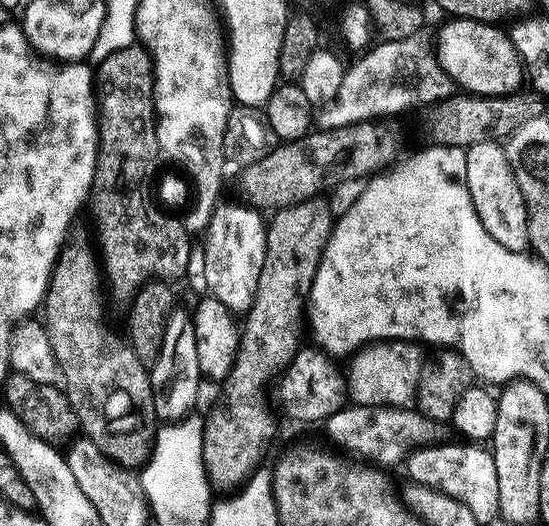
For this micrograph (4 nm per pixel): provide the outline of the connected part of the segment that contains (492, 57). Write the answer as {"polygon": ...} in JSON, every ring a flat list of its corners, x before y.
{"polygon":[[450,17,448,21,437,34,435,61,462,91,470,95,505,95,522,89,523,64,503,30,473,18]]}

